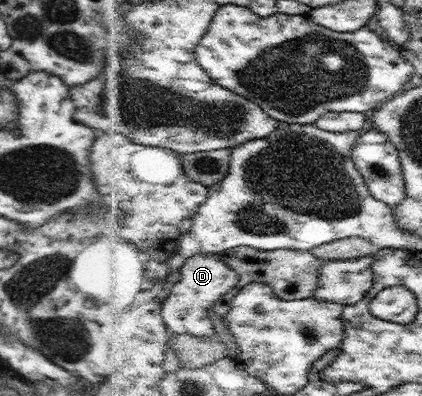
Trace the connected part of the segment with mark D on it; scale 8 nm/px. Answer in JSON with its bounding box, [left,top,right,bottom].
[162,253,240,337]

